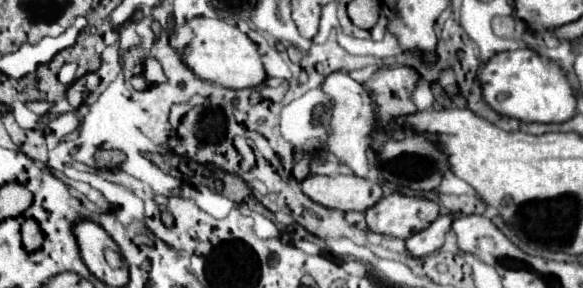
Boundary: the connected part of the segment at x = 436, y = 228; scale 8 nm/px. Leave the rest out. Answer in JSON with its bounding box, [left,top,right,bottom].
[406,214,454,258]

